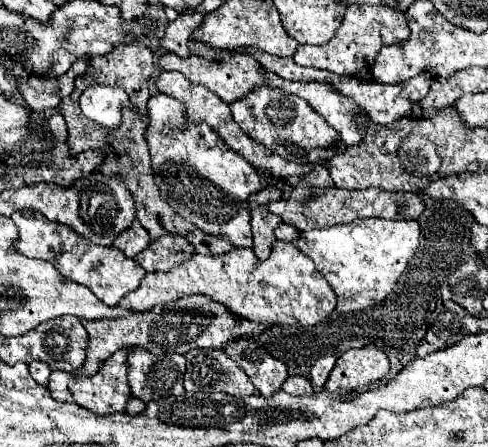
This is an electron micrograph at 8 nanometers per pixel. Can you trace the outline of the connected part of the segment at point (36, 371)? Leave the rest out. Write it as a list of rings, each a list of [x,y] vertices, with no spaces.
[[[31,362],[31,364],[29,364],[29,372],[31,372],[31,376],[33,376],[35,382],[39,382],[41,386],[47,386],[51,368],[49,368],[45,362]]]

